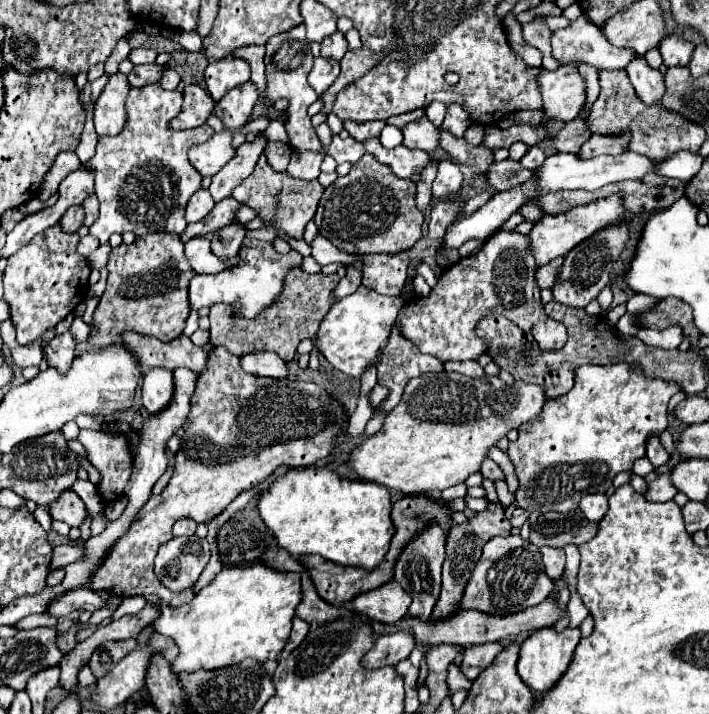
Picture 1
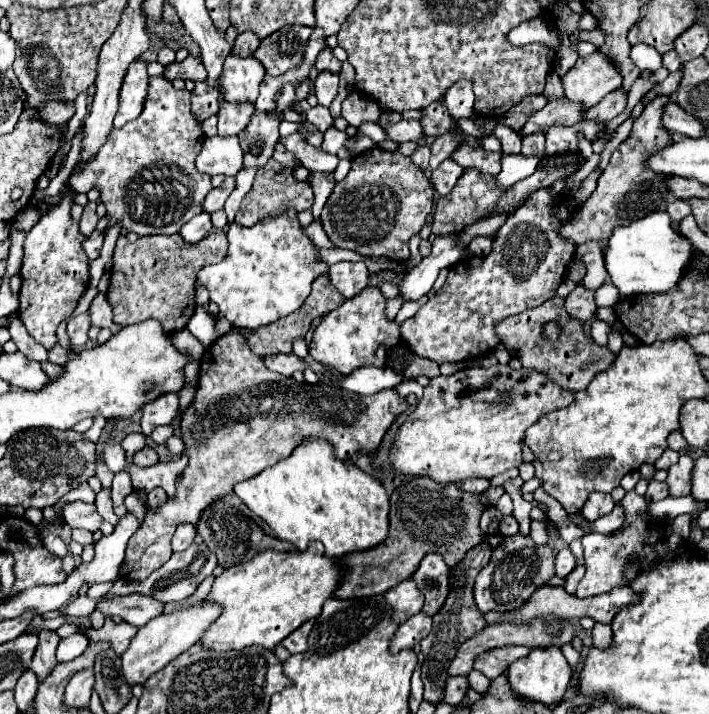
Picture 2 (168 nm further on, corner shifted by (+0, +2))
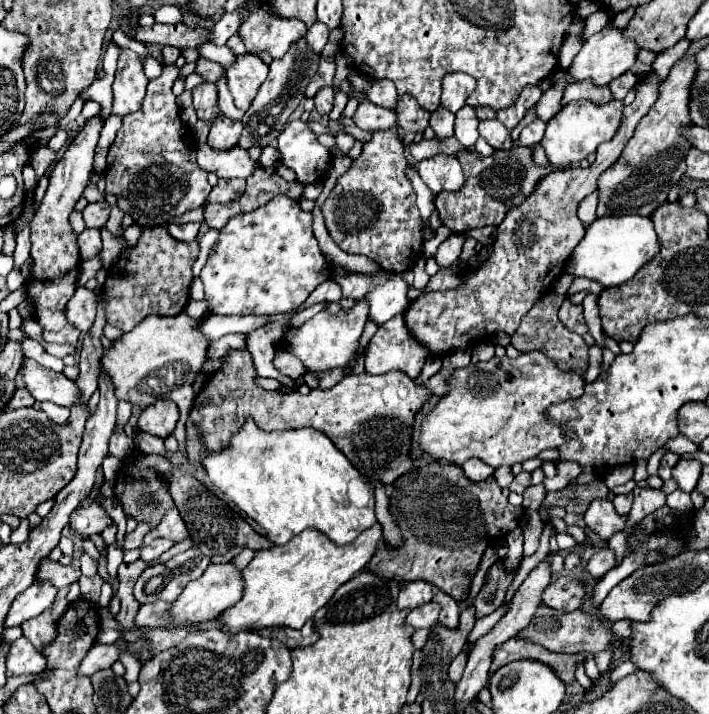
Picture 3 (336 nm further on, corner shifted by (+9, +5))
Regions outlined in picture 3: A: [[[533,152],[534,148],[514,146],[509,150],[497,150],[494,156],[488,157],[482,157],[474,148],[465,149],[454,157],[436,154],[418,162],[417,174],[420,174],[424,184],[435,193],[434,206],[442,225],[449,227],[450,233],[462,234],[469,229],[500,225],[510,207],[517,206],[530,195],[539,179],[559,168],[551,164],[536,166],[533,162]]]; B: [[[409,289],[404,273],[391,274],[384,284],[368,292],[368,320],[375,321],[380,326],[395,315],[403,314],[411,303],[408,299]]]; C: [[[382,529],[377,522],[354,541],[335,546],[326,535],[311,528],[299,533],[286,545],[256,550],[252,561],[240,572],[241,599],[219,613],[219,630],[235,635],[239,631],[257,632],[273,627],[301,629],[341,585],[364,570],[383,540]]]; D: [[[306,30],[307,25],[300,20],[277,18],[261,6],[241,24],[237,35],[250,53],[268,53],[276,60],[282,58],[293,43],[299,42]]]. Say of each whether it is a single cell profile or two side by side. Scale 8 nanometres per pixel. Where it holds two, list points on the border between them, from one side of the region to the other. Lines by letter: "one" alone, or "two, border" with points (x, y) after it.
A: two, border (457, 156), (456, 158), (464, 179), (463, 183), (456, 190), (442, 191), (435, 194)
B: one
C: one
D: one

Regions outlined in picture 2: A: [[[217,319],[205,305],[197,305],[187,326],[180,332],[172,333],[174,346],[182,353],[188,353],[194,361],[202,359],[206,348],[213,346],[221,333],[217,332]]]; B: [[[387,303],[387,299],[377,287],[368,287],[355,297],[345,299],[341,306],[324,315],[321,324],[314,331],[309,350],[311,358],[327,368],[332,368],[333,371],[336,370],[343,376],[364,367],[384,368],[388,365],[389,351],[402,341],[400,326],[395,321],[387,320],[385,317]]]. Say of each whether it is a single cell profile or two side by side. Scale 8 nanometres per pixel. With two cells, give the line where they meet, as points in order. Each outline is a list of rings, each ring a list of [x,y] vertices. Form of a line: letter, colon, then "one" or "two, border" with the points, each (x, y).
A: two, border (186, 326), (188, 331), (205, 348)
B: one

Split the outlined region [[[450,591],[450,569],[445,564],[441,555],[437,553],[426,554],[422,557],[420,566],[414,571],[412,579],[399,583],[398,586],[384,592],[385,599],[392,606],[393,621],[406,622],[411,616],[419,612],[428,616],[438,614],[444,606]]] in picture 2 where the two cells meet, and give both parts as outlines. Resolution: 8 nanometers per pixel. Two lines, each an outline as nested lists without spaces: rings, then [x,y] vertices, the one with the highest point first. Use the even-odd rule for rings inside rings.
[[[430,553],[422,557],[412,580],[417,583],[418,589],[425,597],[422,613],[428,616],[438,614],[450,591],[450,569],[441,555]]]
[[[412,579],[399,583],[398,586],[384,592],[385,599],[392,606],[393,621],[406,622],[411,616],[422,612],[425,602],[424,594]]]

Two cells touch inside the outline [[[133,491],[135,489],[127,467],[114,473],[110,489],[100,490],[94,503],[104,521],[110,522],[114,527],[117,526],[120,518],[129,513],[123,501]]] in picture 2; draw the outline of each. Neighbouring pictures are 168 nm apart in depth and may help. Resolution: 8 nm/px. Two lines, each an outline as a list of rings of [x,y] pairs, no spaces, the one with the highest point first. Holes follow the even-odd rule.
[[[123,467],[123,470],[114,473],[110,493],[111,501],[113,503],[113,511],[115,511],[115,515],[117,515],[119,519],[124,518],[124,516],[129,513],[125,504],[123,504],[123,501],[125,500],[125,497],[133,491],[135,491],[135,489],[127,467]]]
[[[110,489],[100,490],[100,492],[96,494],[94,504],[100,516],[104,518],[104,521],[110,522],[111,525],[116,527],[120,519],[115,515],[115,511],[113,511]]]

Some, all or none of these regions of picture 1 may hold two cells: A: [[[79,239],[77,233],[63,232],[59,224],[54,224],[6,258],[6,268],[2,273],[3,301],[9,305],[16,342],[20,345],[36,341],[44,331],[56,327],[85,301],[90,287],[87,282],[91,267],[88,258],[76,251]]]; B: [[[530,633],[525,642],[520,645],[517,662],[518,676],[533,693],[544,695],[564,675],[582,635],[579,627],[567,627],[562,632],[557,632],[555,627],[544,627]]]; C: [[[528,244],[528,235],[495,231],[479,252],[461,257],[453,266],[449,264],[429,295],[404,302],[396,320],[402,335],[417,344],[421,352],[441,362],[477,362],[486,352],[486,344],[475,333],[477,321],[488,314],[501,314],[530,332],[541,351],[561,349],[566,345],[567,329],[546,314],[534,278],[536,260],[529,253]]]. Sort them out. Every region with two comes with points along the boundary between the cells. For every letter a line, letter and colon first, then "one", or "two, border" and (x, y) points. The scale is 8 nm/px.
A: one
B: one
C: one

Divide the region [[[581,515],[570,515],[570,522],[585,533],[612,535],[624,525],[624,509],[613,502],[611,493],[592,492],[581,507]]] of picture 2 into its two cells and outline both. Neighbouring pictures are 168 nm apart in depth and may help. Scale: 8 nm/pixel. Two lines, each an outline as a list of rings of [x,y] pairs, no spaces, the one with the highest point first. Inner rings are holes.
[[[592,492],[589,499],[586,499],[585,504],[581,507],[581,515],[588,522],[594,522],[606,514],[612,512],[615,506],[611,493]]]
[[[620,503],[615,504],[610,514],[594,520],[594,522],[588,522],[582,515],[570,515],[569,517],[570,522],[584,529],[585,533],[598,532],[599,534],[607,535],[612,535],[619,531],[626,519],[624,509],[622,509]]]

